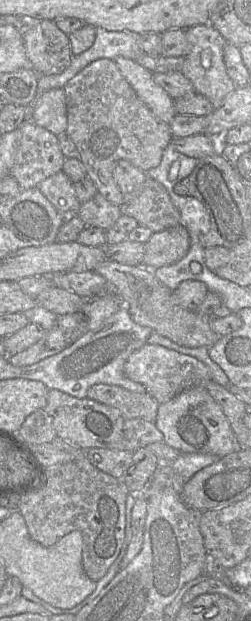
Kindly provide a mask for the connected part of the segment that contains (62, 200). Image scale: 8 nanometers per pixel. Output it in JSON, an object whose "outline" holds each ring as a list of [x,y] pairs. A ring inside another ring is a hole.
{"outline":[[[63,171],[46,178],[37,188],[65,217],[76,213],[81,206],[76,197],[72,181]]]}

